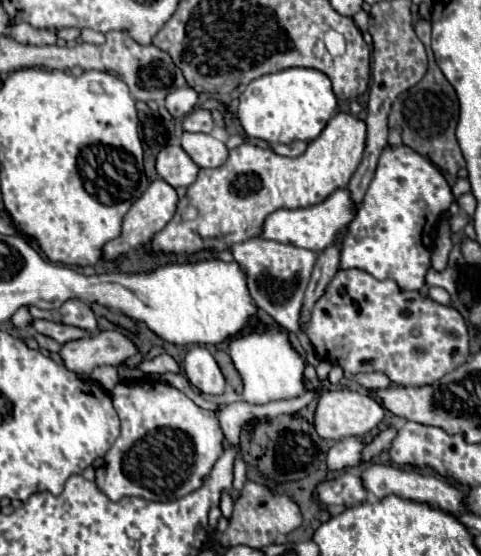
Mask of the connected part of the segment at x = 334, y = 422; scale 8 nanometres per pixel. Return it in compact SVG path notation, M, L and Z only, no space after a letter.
M323 391L315 409L315 431L323 439L343 439L349 435L365 435L383 419L383 407L369 395L357 391Z

